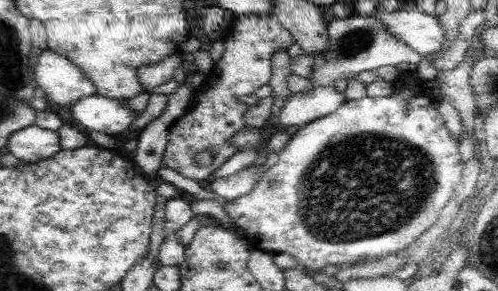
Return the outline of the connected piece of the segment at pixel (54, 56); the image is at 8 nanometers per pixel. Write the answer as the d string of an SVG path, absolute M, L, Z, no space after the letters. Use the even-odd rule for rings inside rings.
M49 48L42 50L34 59L32 73L34 85L41 87L45 96L59 106L71 107L81 97L96 94L93 82L77 65Z

